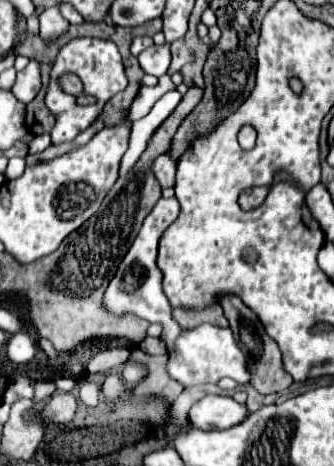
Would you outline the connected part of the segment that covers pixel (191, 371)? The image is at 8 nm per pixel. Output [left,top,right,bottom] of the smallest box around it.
[166,324,250,388]

